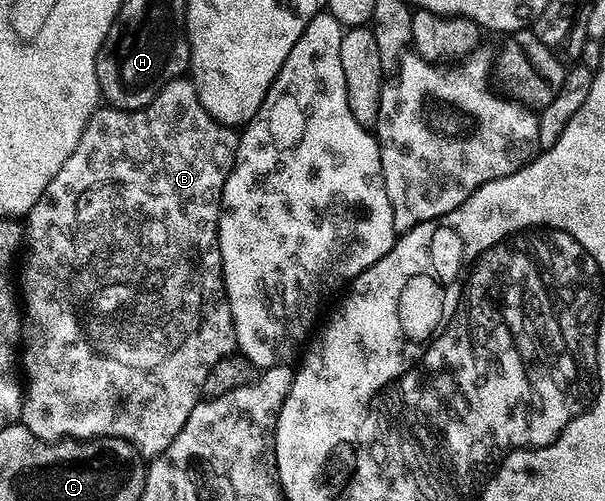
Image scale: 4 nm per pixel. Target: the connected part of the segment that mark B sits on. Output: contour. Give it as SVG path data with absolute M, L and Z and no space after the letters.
M185 76L177 77L172 83L168 83L159 91L156 99L152 99L152 103L148 103L144 107L139 109L99 107L90 116L90 122L84 127L84 135L80 135L80 143L76 143L76 151L72 151L72 155L68 155L68 159L64 159L60 171L56 171L56 179L52 179L52 183L48 183L44 195L40 195L40 199L30 208L24 221L24 257L26 253L26 262L22 265L22 281L20 277L20 301L24 306L24 344L20 349L20 369L24 374L24 396L20 421L21 424L28 427L28 431L32 431L32 435L45 441L61 441L63 439L91 441L94 437L115 437L120 441L127 441L143 459L153 459L160 456L164 447L168 447L168 443L172 443L172 439L176 439L176 435L180 435L180 427L184 427L188 415L192 415L192 407L196 407L202 397L204 379L208 379L208 371L212 371L212 367L216 367L216 363L220 363L220 359L231 356L238 349L232 311L226 298L226 284L222 274L222 256L218 242L218 220L222 214L222 192L224 191L224 183L234 166L238 138L239 134L231 126L222 125L215 117L208 115L208 111L204 111L204 103L200 103L193 80L187 79Z

